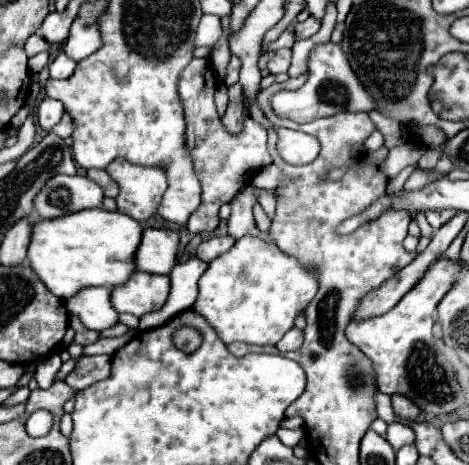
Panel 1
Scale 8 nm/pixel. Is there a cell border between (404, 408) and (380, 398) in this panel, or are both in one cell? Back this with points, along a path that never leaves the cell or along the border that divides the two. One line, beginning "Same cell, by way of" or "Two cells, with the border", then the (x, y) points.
Two cells, with the border (391, 396), (392, 407), (394, 409), (394, 413), (399, 418), (399, 420)

